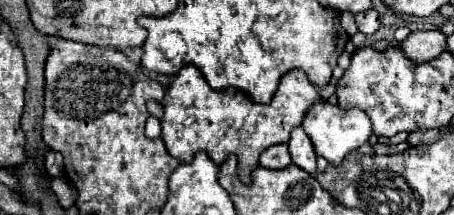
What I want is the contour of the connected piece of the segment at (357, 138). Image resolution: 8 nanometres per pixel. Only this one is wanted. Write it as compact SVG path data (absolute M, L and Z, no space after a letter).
M321 102L321 104L313 106L313 108L309 110L309 114L305 116L305 120L303 120L301 126L303 126L303 130L309 134L315 152L317 152L319 156L323 156L323 158L325 158L329 164L333 164L333 166L341 166L341 164L343 164L343 158L345 158L349 152L357 150L359 146L367 144L369 138L371 138L371 134L373 134L373 130L371 130L371 126L373 126L373 124L371 124L371 118L369 118L365 112L361 112L361 110L357 110L357 108L343 110L343 108L339 108L339 106L327 104L327 102Z

